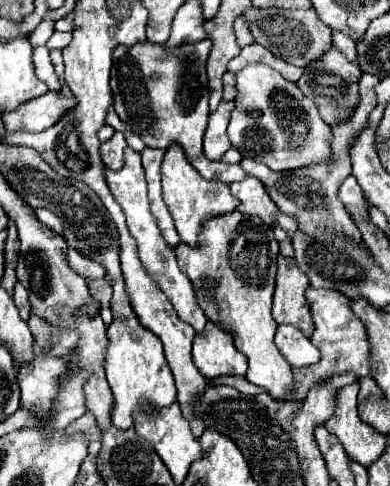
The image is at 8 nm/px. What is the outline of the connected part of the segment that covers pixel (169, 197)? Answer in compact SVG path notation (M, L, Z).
M171 144L171 148L167 148L167 152L165 152L165 158L163 158L163 164L161 164L161 182L163 182L163 200L165 200L169 212L175 220L175 228L177 228L181 240L191 244L191 246L197 242L197 236L201 232L201 224L207 216L233 212L239 204L239 200L231 196L231 190L229 190L227 184L205 180L185 160L183 148L177 146L177 144Z

